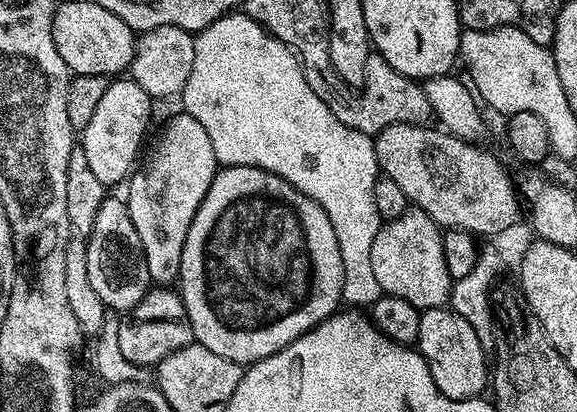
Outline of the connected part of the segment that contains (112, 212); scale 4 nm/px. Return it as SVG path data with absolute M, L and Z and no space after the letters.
M112 195L105 196L94 227L86 239L86 272L98 299L109 309L117 309L120 315L127 314L148 294L150 278L146 267L146 255L142 239L138 239L138 227L130 219L127 200L120 201Z

